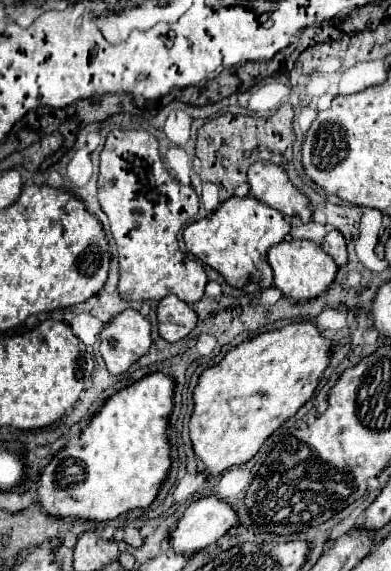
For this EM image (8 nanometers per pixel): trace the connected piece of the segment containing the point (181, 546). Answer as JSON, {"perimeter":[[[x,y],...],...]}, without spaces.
{"perimeter":[[[205,496],[197,502],[193,502],[185,510],[177,528],[171,532],[171,542],[173,542],[173,548],[177,552],[183,552],[183,554],[195,552],[195,550],[201,550],[201,548],[215,544],[233,526],[237,526],[237,510],[233,506],[229,506],[227,502],[215,498],[215,496]]]}

